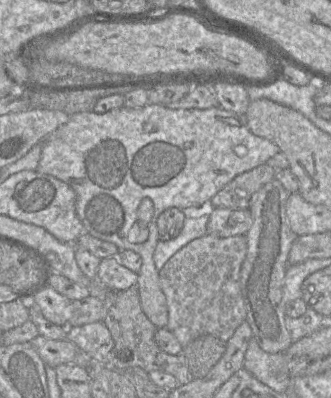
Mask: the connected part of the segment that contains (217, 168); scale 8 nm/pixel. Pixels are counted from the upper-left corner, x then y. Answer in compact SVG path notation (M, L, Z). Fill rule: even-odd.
M148 103L142 108L121 107L112 109L103 114L92 112L76 113L70 116L63 116L61 125L42 141L43 147L37 171L51 175L68 184L76 194L76 213L81 221L84 232L89 233L95 238L115 244L120 251L131 250L140 255L142 266L138 273L137 290L143 312L156 328L165 328L168 323L168 307L165 294L159 282L159 270L155 267L153 254L159 240L157 219L159 215L168 208L178 208L184 212L199 212L209 208L211 198L223 189L236 176L252 170L262 164L267 163L273 156L280 152L280 148L266 138L253 134L248 128L243 115L238 115L232 111L225 110L219 106L208 109L170 109L166 106ZM148 198L154 206L153 216L148 224L148 237L142 243L132 243L128 240L128 234L133 224L138 221L138 209L143 199Z

